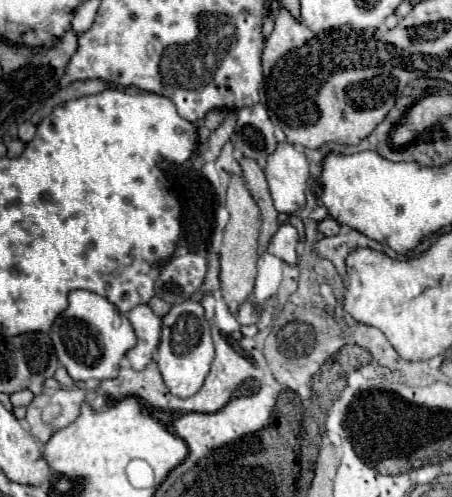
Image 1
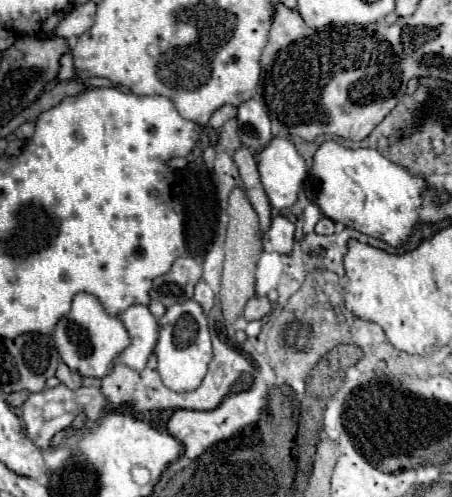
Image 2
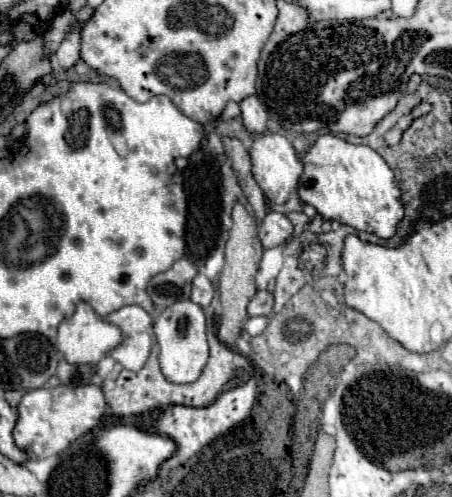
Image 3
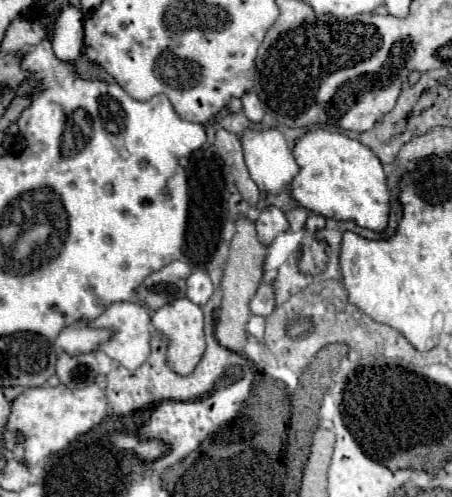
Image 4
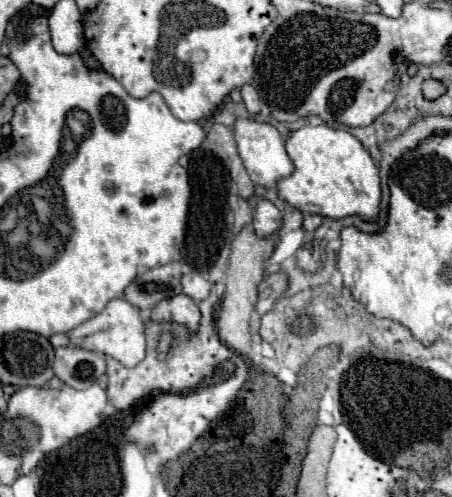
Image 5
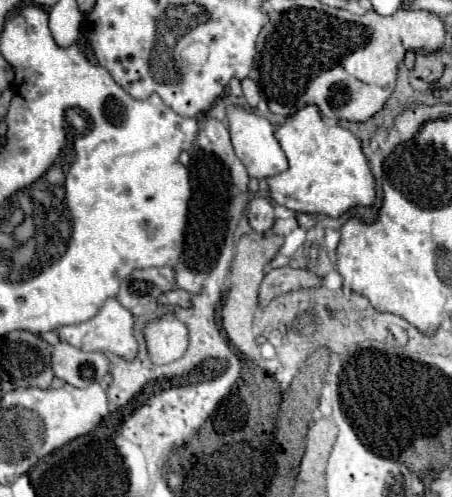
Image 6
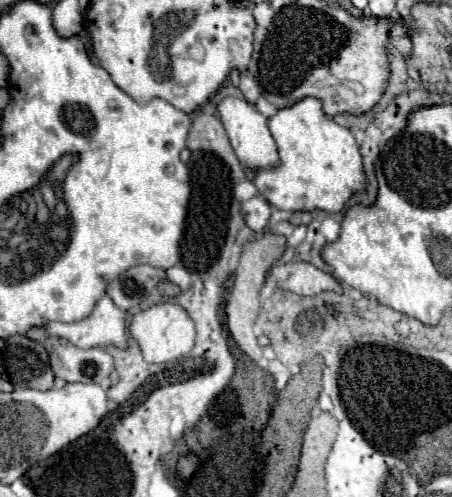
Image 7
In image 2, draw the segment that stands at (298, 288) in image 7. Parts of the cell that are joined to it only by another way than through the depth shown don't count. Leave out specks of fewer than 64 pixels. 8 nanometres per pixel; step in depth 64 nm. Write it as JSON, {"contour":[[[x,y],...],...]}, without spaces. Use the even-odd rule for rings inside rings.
{"contour":[[[254,296],[248,300],[248,304],[244,308],[244,318],[246,320],[264,318],[270,314],[270,310],[272,310],[272,302],[266,296]]]}

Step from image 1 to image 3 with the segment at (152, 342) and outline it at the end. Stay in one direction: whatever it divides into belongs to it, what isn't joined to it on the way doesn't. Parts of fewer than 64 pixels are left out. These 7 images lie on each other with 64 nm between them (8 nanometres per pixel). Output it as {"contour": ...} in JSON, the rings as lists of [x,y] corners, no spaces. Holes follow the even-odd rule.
{"contour":[[[124,306],[104,320],[116,324],[124,332],[120,348],[114,348],[110,356],[128,370],[140,370],[148,360],[154,342],[152,316],[140,306]]]}

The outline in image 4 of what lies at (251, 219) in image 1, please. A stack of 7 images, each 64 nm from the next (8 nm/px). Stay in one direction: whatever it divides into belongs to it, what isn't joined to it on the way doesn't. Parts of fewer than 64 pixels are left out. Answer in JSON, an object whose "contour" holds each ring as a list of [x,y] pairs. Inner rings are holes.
{"contour":[[[242,218],[236,222],[236,234],[232,238],[230,244],[230,254],[228,254],[228,262],[224,268],[224,276],[222,276],[222,306],[220,306],[220,316],[216,322],[216,338],[218,342],[234,352],[244,352],[244,346],[248,342],[248,332],[246,332],[246,324],[252,316],[250,312],[250,300],[254,298],[260,282],[262,282],[262,272],[264,272],[264,260],[268,254],[268,246],[262,244],[256,236],[256,228],[254,222]]]}

